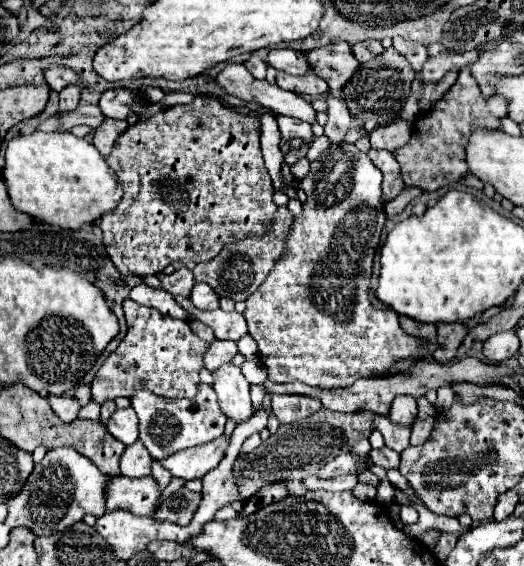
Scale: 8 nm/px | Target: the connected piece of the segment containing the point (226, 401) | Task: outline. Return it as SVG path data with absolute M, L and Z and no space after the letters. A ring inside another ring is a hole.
M226 364L212 372L214 376L214 390L218 392L218 404L226 418L242 424L254 416L254 408L250 402L250 384L242 376L238 366Z

